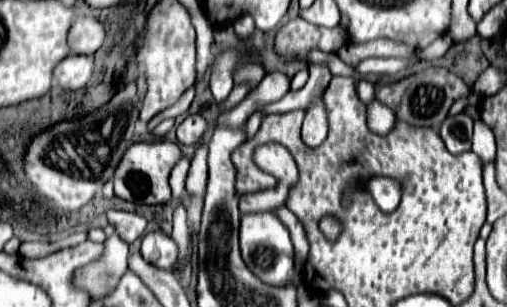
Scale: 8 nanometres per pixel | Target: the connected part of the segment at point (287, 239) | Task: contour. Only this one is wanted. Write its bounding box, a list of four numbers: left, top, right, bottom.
[241,212,293,286]

